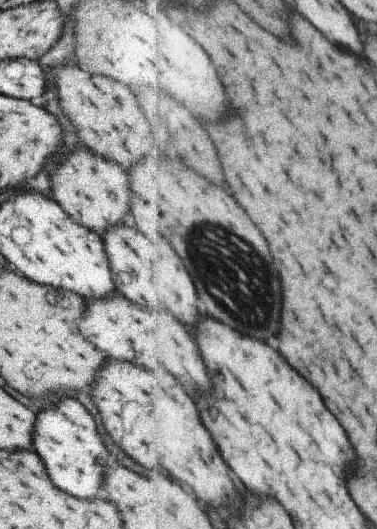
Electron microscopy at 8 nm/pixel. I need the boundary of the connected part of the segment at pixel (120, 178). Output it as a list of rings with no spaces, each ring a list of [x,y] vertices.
[[[78,148],[64,158],[58,172],[52,176],[53,198],[62,210],[78,224],[90,228],[99,236],[124,222],[130,212],[130,182],[126,170],[114,162],[98,158],[88,148]]]

